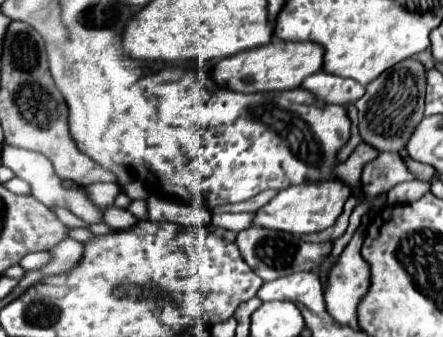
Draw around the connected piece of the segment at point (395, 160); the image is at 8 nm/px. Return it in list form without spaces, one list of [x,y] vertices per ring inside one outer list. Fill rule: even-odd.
[[[379,153],[363,167],[361,188],[364,192],[388,192],[403,181],[415,179],[399,153]]]

